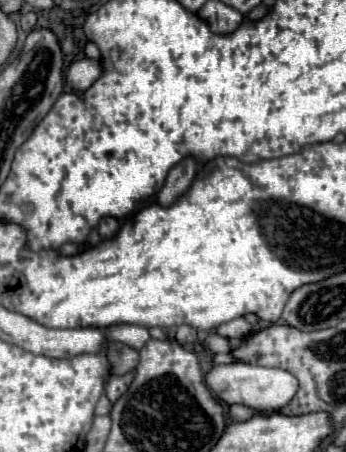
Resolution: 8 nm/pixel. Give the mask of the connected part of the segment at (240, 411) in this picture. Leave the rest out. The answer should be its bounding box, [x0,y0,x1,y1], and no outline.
[226,405,256,423]

